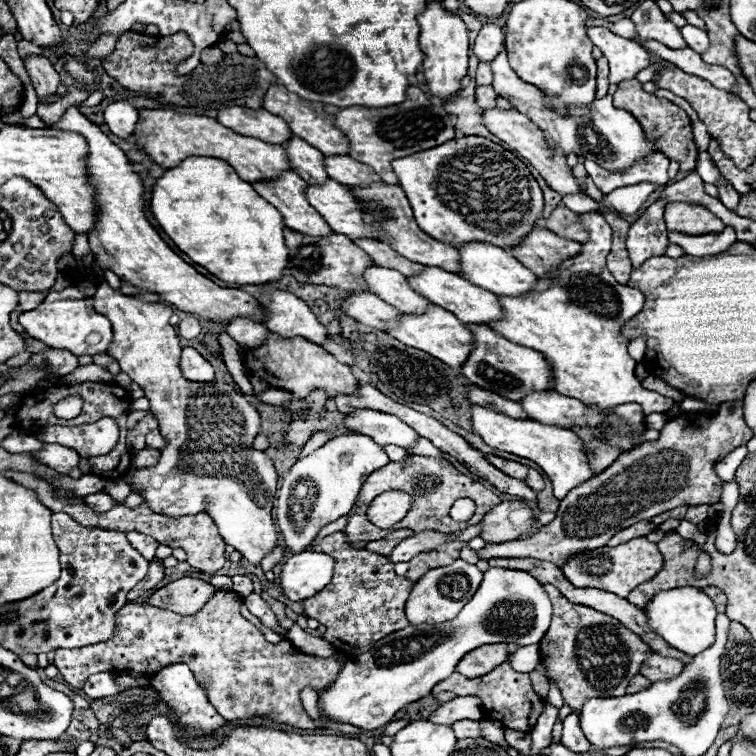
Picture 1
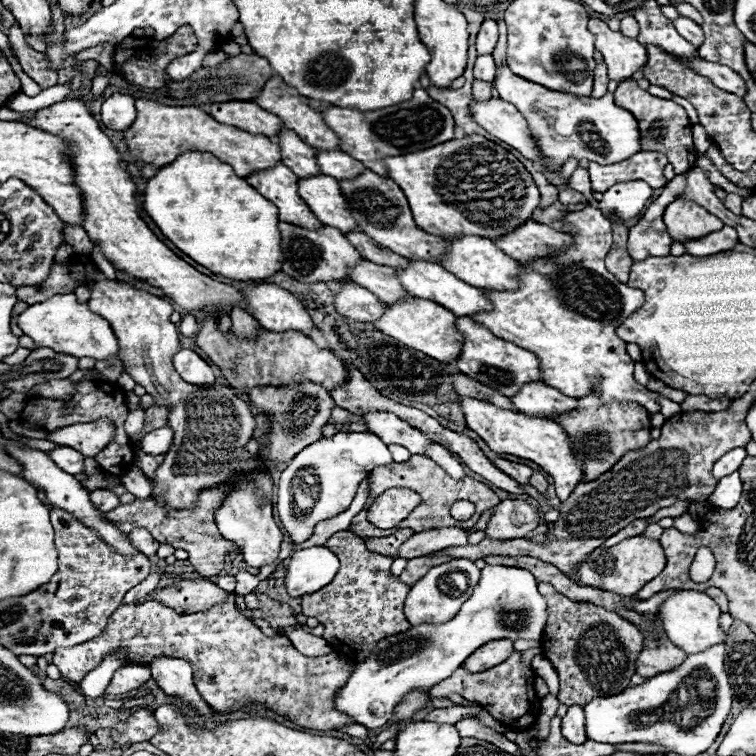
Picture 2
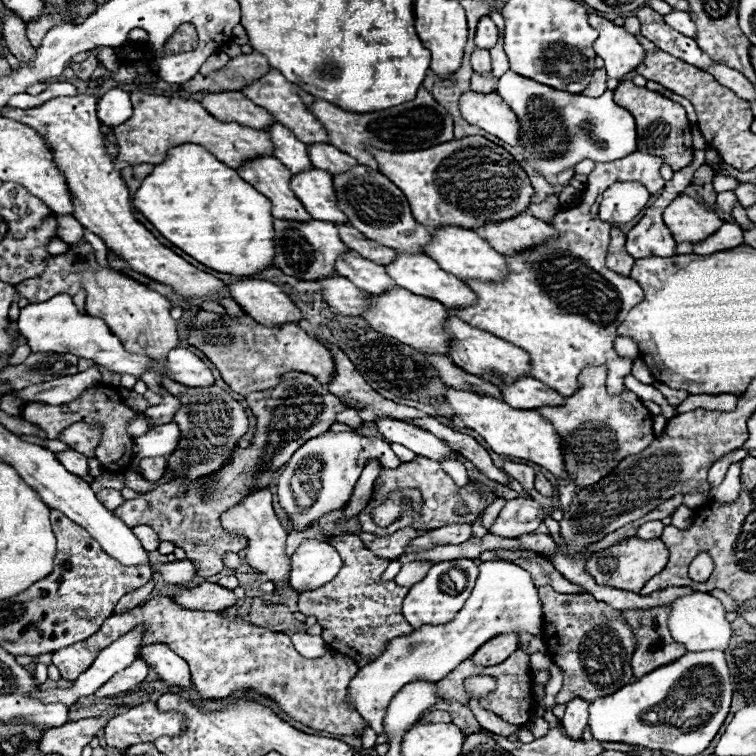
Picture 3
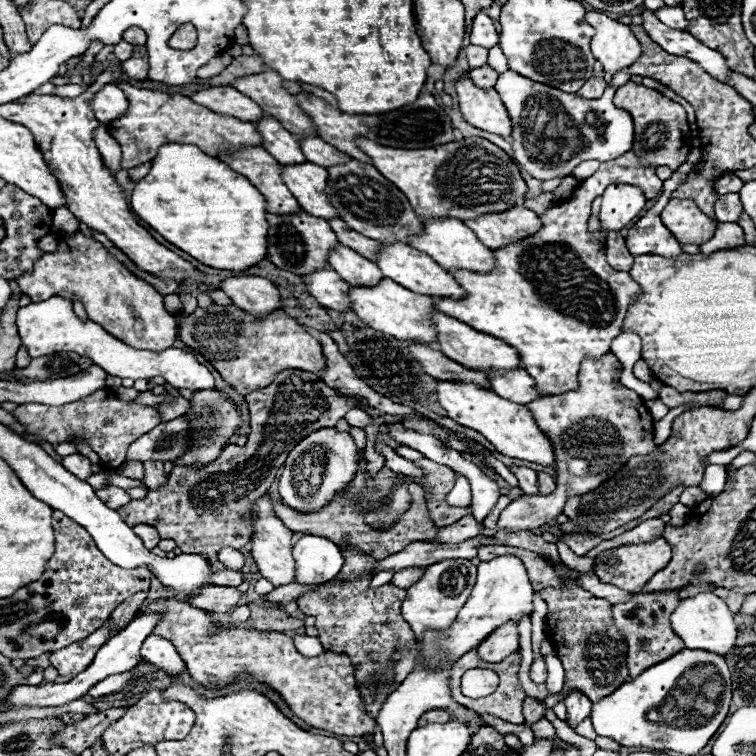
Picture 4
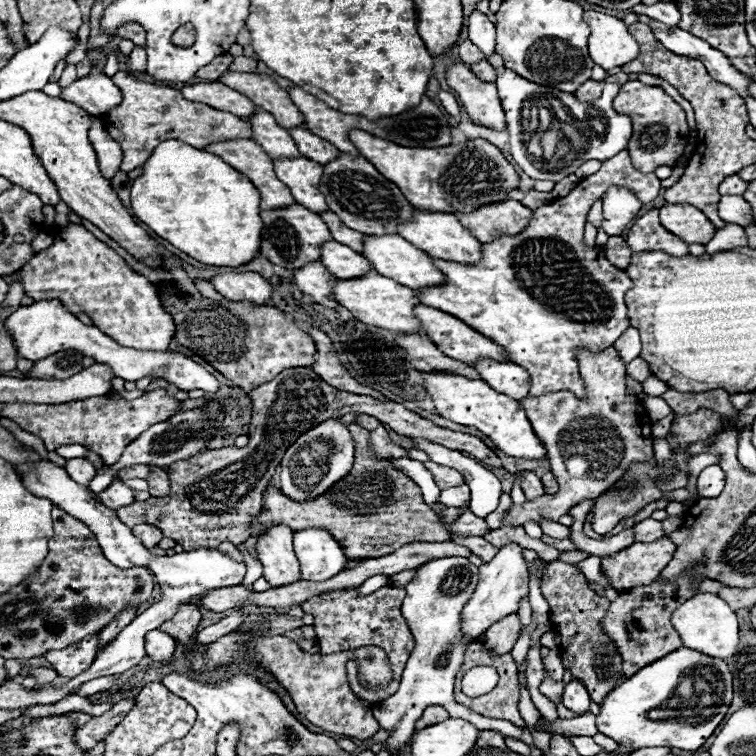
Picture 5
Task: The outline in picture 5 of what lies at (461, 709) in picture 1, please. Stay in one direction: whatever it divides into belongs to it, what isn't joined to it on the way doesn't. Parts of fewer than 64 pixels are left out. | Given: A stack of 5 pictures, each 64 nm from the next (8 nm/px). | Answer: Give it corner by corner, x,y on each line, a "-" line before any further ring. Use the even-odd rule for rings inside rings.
428,706
424,710
424,714
422,714
422,718
416,722
416,730
422,730
422,728
426,728
430,724
438,724
438,722
442,722
446,718
448,718
448,712
442,706

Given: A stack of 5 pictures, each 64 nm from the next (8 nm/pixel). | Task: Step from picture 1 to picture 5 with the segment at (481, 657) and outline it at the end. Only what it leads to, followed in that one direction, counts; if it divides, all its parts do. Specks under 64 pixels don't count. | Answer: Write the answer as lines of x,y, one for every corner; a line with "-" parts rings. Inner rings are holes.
508,614
486,630
484,646
494,654
508,654
520,636
520,630
522,630
520,616

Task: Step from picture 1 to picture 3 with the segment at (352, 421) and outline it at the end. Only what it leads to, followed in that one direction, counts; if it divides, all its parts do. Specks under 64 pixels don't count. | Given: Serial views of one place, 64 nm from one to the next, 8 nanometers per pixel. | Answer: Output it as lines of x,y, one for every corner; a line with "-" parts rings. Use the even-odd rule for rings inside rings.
378,418
376,426
378,426
378,432
382,432
388,442
402,444
412,452
416,452
418,456
426,456
438,462
442,462
444,458
458,460
458,454
450,450
444,440
436,438
432,432
426,432
418,426
412,426
402,420
392,420
392,418

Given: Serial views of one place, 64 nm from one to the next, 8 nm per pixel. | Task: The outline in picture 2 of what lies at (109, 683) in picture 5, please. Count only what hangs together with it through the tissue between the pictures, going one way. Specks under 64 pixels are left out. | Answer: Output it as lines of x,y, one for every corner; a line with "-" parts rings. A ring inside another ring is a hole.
128,664
124,668
120,668
112,682
108,684
106,688
106,696
118,696
118,694
124,694
124,692
130,692
138,686
142,686
144,682
148,682
150,678
150,668
144,666
144,664

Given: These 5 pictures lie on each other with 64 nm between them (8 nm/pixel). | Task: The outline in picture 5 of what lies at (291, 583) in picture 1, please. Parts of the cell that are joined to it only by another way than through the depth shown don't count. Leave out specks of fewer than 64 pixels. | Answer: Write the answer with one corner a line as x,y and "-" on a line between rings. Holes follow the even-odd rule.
306,528
293,533
293,548
300,563
302,580
322,582
346,568
346,554
328,530

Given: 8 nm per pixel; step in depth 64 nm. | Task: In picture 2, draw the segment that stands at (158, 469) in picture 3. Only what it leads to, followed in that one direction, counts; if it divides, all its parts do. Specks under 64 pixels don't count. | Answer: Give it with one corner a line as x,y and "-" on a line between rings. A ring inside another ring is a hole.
136,452
134,464
138,468
142,468
142,472
150,478
150,476
154,476
154,470
162,464
162,460
164,460
164,456
146,456
144,452

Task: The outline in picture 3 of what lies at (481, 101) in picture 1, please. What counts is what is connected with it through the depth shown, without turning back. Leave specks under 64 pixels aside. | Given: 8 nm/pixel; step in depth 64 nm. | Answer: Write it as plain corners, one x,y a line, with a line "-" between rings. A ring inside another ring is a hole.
472,74
470,86
474,88
474,92
494,92
496,76
494,74

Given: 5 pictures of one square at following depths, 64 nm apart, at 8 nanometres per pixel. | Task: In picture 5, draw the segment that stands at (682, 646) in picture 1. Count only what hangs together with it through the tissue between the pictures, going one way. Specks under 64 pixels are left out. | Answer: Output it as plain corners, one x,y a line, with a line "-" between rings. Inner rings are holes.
704,592
686,600
672,614
672,626
680,634
684,648
690,648
720,660
730,660
738,652
738,618
734,610
716,594

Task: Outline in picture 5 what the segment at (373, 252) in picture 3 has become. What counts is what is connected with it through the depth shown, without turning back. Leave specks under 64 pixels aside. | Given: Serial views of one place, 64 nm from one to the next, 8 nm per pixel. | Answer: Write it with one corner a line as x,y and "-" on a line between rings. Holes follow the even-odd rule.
328,210
328,212
322,212
320,216
322,216
322,220
326,222
326,226
328,226
332,238
334,238
336,242
350,246
350,248
356,250
356,252
362,250
362,234
360,234
360,232
356,232
356,230
344,226
344,224
338,220
338,216
334,216
330,210

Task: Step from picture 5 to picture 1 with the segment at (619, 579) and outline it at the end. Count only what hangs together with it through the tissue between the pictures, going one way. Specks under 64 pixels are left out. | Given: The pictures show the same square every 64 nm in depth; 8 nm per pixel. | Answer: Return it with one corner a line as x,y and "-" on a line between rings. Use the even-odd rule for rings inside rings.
646,536
634,538
628,542
622,542
614,548
602,546
596,550
588,550
572,560
568,560
566,566
562,566
566,578
578,586
578,588
600,588
606,592
612,592
620,598
626,598
638,584
654,578
662,570
664,558
658,552
658,546
650,542

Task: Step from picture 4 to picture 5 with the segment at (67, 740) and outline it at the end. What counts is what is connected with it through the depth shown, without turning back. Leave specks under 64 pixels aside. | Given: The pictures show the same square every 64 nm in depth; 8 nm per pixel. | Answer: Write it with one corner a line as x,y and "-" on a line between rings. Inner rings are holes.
120,700
106,714
94,716
88,724
78,726
76,744
80,744
82,750
94,748
98,742
102,742
116,728
118,722
124,720
124,716
130,712
132,706
134,706
134,700

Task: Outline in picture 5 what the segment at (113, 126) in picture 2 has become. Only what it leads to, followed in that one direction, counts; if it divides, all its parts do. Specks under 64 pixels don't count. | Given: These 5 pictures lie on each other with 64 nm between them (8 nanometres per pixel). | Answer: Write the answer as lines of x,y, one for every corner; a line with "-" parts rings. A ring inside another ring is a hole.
94,64
86,76
76,80
68,88
62,88
62,98
100,118
102,112
108,112
110,108
114,108
114,104
122,102
122,92
112,84
102,68

